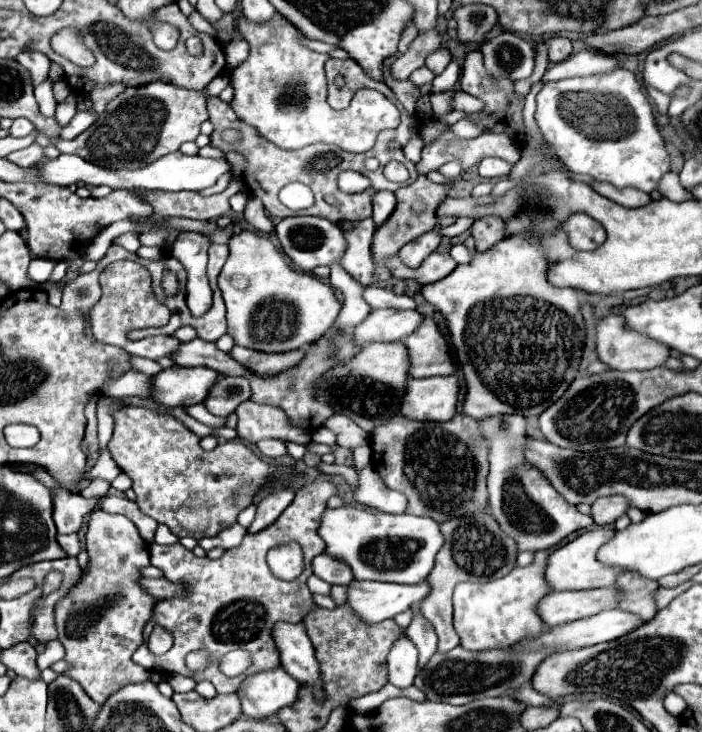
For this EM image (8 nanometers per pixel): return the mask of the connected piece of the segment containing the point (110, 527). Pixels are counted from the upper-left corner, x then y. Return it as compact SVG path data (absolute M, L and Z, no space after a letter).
M96 509L90 515L88 521L88 533L86 533L86 551L90 555L90 563L82 579L72 587L70 595L62 599L56 607L56 623L58 623L58 633L60 633L60 643L66 649L64 661L72 667L64 671L70 679L78 681L82 689L92 697L92 701L104 705L108 697L122 687L130 683L144 683L150 681L150 671L144 667L134 665L132 653L142 645L142 629L146 621L152 619L152 609L154 609L154 597L148 595L140 585L138 579L140 569L150 565L148 561L148 543L140 537L136 525L124 517L124 515L110 515L102 509Z

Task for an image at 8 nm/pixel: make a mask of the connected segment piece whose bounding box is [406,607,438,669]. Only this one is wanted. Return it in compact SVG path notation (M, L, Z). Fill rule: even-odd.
M412 607L412 613L414 613L414 621L408 625L406 635L418 649L418 669L424 669L428 665L430 657L436 653L438 637L436 637L434 627L430 627L430 623L426 623L426 619L422 619L420 607Z

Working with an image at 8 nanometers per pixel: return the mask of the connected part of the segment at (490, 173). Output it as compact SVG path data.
M486 157L480 161L480 175L486 177L486 179L494 179L494 177L506 177L510 173L512 165L506 163L504 159L498 159L498 157Z

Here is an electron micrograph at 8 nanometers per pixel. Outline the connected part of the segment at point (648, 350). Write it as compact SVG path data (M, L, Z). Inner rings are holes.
M608 315L606 319L602 319L598 323L598 357L612 369L620 369L620 371L640 369L642 371L642 369L652 369L652 367L664 365L664 361L670 357L670 347L666 347L664 343L660 343L644 333L630 329L622 315Z

